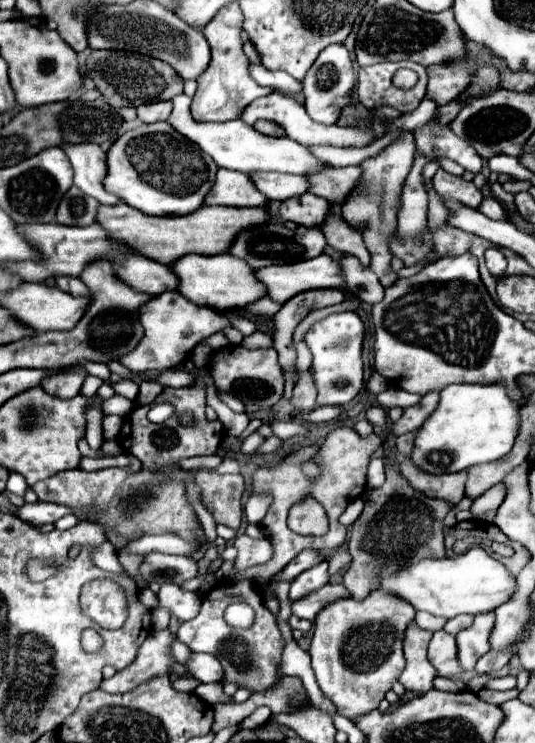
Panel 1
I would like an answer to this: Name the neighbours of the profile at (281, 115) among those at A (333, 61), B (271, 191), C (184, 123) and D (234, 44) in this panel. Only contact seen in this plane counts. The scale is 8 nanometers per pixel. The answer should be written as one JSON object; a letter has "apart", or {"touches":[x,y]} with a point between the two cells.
{"A":{"touches":[312,118]},"B":"apart","C":{"touches":[297,141]},"D":{"touches":[254,100]}}

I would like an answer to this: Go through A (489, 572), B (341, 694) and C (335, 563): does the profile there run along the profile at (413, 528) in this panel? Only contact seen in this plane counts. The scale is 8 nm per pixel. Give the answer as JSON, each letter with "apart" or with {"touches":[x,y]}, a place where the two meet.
{"A":{"touches":[408,565]},"B":{"touches":[372,590]},"C":{"touches":[349,553]}}

